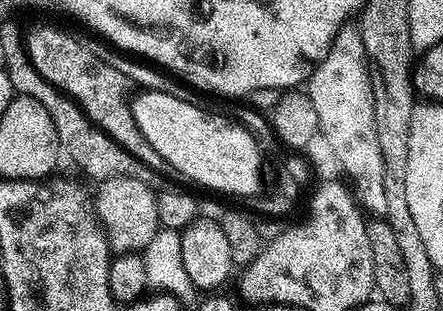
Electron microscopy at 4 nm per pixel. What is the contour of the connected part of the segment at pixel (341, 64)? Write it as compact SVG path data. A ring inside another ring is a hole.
M355 24L342 26L338 35L334 35L330 51L319 61L306 82L306 92L310 103L314 103L314 111L318 111L319 136L322 141L324 137L337 163L348 172L347 180L357 202L369 214L383 215L386 211L386 167L382 167L378 131L374 131L374 95L368 74L368 56Z

